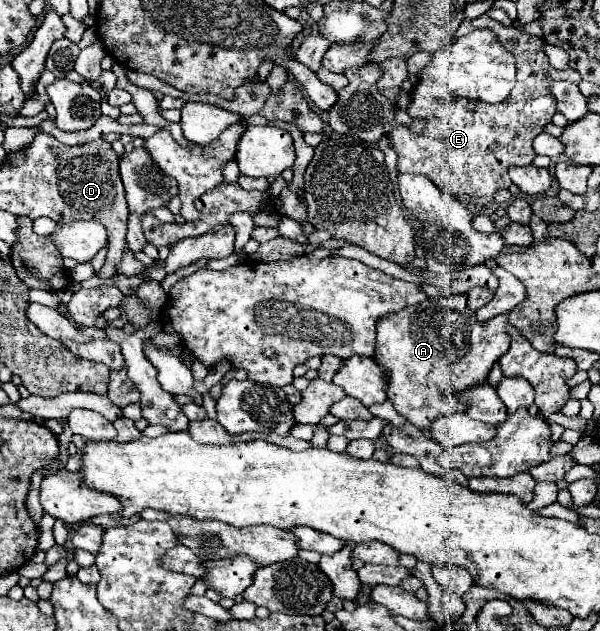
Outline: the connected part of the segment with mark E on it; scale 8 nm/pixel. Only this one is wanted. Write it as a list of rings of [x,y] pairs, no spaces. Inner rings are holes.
[[[465,19],[454,34],[451,45],[443,44],[440,50],[452,46],[458,38],[472,32],[472,28],[473,30],[490,28],[498,36],[498,42],[501,42],[516,58],[518,82],[512,94],[498,104],[458,96],[454,96],[452,102],[444,102],[444,90],[430,90],[430,84],[426,86],[422,80],[418,80],[418,84],[412,90],[412,104],[408,106],[406,112],[412,118],[426,120],[424,134],[416,136],[404,124],[400,124],[394,126],[394,130],[390,130],[386,138],[390,140],[390,146],[398,154],[400,172],[426,174],[446,194],[452,194],[462,202],[472,202],[484,208],[486,204],[494,202],[496,190],[508,188],[512,184],[508,178],[510,166],[532,164],[536,156],[532,140],[536,138],[536,134],[544,130],[544,126],[552,120],[552,114],[556,112],[554,98],[550,96],[550,82],[557,77],[557,80],[569,80],[579,84],[581,76],[572,69],[557,70],[552,67],[542,50],[544,40],[538,36],[522,32],[512,25],[504,26],[499,22],[473,23]],[[530,44],[538,44],[538,48],[532,48]]]

